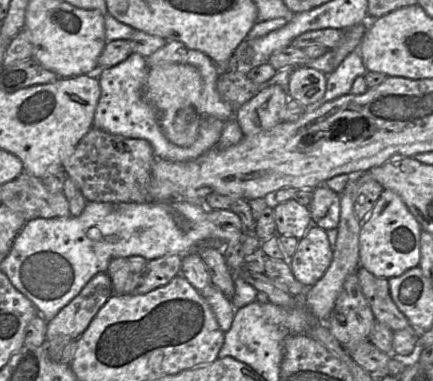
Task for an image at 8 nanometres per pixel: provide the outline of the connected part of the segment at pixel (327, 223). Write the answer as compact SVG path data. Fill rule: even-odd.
M326 185L314 188L309 210L318 227L324 230L337 228L341 211L340 194Z

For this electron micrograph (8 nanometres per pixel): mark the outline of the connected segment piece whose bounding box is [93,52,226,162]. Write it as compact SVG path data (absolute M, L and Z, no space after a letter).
M133 52L119 64L101 68L97 71L98 74L96 72L101 95L94 114L93 127L125 138L147 140L153 148L155 157L169 161L190 161L215 147L226 121L211 116L204 118L195 142L189 147L177 146L166 138L160 128L156 110L145 96L149 68L146 58Z

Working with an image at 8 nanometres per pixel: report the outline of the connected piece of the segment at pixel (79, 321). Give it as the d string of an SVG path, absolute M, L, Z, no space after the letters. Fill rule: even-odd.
M98 273L58 314L46 323L46 341L58 337L78 339L112 295L109 275Z

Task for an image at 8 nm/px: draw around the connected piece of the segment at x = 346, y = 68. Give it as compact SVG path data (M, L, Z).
M358 46L346 56L332 73L327 75L326 91L322 101L331 101L349 94L354 80L358 76L364 76L366 73L367 69Z

